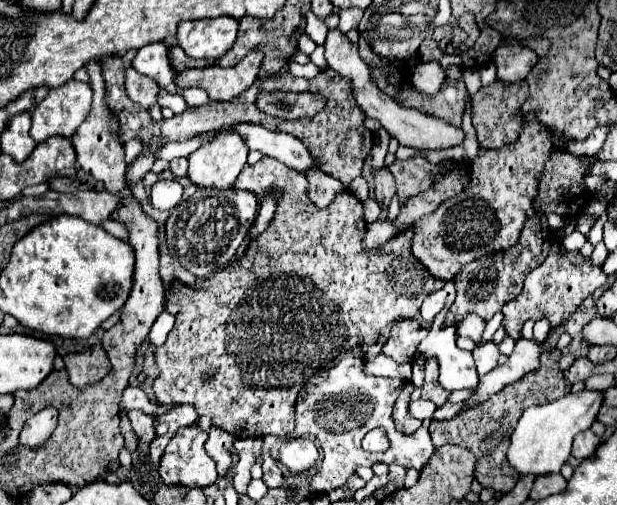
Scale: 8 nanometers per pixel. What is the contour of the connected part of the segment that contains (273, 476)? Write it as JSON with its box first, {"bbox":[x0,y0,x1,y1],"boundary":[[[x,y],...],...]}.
{"bbox":[262,435,286,487],"boundary":[[[266,435],[264,437],[264,447],[262,447],[262,459],[264,459],[262,469],[264,469],[264,477],[262,479],[264,479],[264,483],[268,487],[284,487],[286,485],[284,473],[278,469],[276,459],[272,459],[272,455],[270,455],[270,447],[274,445],[274,441],[278,441],[278,439],[272,437],[272,435]]]}

